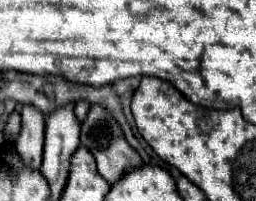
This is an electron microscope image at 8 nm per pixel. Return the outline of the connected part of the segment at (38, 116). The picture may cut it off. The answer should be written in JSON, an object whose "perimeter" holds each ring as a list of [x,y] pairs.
{"perimeter":[[[22,107],[22,131],[16,139],[16,153],[30,169],[38,169],[44,149],[44,115],[32,107]]]}

